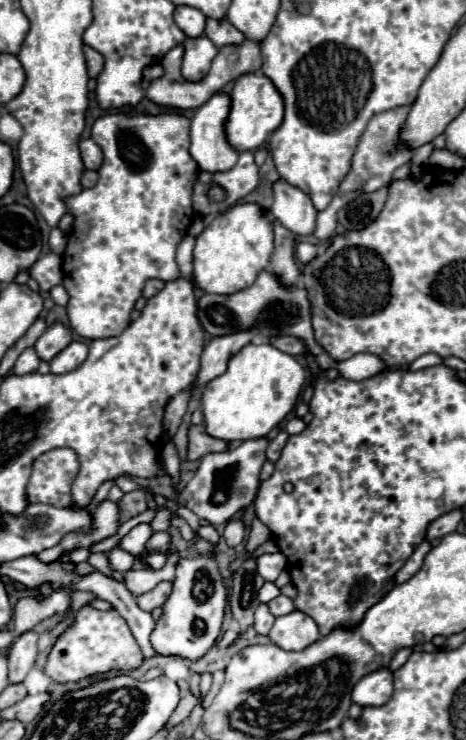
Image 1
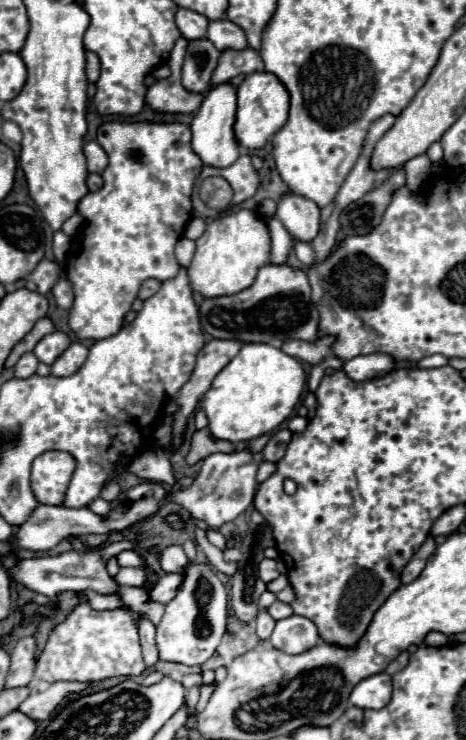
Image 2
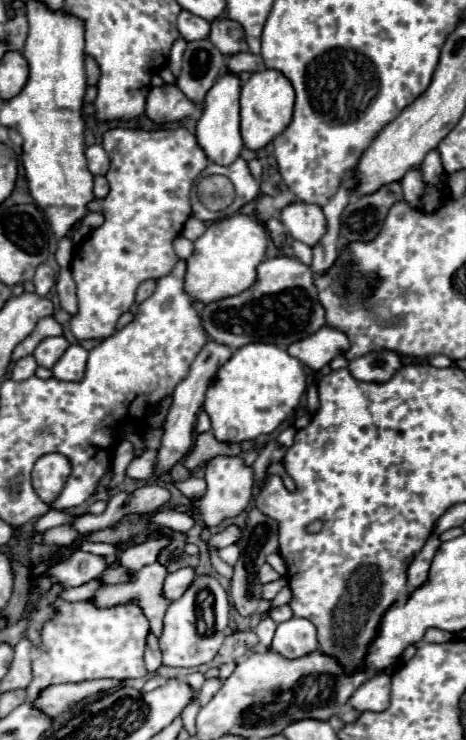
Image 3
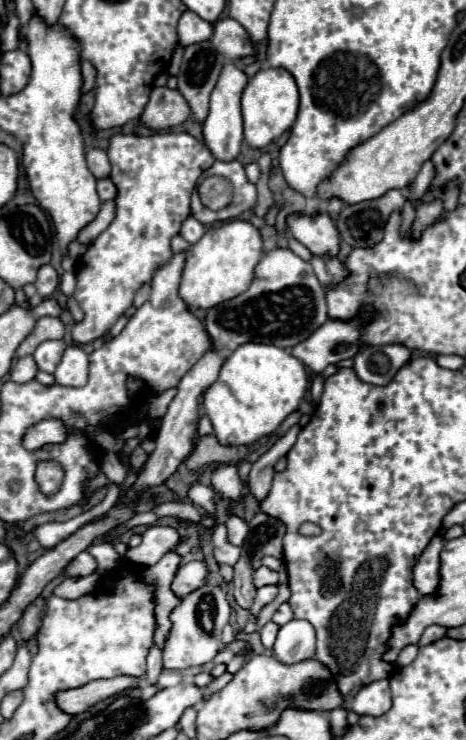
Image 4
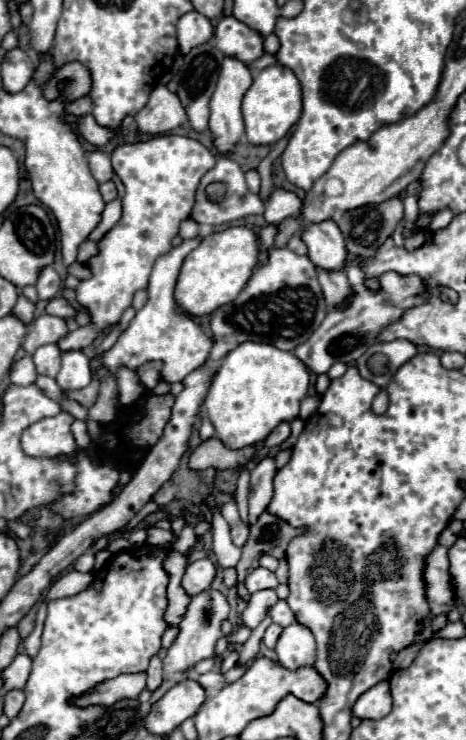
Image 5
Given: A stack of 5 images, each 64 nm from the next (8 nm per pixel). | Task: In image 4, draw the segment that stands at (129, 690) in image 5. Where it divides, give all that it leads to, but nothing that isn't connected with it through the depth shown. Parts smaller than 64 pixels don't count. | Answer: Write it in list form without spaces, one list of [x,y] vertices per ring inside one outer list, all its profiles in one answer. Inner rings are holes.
[[[116,676],[116,678],[110,678],[110,680],[88,682],[82,688],[58,692],[56,702],[64,712],[80,714],[80,712],[86,712],[88,708],[100,704],[102,700],[116,698],[122,692],[134,690],[134,688],[140,688],[140,678],[136,678],[136,676]]]

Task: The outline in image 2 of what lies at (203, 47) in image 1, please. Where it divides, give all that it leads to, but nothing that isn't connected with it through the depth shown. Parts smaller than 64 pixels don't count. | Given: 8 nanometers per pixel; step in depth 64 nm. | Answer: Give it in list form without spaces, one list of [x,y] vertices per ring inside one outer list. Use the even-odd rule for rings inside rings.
[[[208,38],[190,40],[182,66],[182,84],[188,92],[204,94],[212,84],[212,72],[220,60],[220,52]]]

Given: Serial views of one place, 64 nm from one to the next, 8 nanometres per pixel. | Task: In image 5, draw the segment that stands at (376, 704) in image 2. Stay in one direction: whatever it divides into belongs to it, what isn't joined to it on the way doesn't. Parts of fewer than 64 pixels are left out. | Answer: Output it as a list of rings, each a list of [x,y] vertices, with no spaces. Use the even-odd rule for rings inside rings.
[[[380,682],[376,686],[372,686],[368,692],[364,692],[352,712],[360,718],[360,720],[380,720],[384,718],[388,712],[392,710],[392,696],[390,696],[390,688],[388,682]]]

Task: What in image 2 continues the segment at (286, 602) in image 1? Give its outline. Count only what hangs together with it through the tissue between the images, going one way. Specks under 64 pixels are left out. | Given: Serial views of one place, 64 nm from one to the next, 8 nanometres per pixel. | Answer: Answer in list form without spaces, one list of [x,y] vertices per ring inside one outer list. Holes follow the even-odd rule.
[[[276,600],[276,602],[268,608],[268,614],[270,614],[274,620],[282,620],[282,618],[292,616],[294,612],[292,612],[290,604],[284,604],[284,602],[278,602],[278,600]]]

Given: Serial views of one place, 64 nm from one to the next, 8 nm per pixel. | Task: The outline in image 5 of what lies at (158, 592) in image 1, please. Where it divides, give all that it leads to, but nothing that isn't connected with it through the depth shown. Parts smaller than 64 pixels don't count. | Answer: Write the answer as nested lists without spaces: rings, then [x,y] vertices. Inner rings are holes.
[[[208,558],[196,560],[186,566],[182,586],[190,596],[196,596],[196,594],[204,592],[204,588],[210,588],[214,576],[216,576],[216,566]]]

